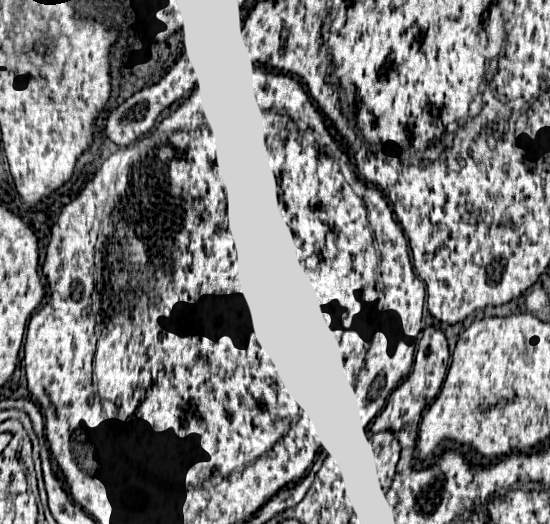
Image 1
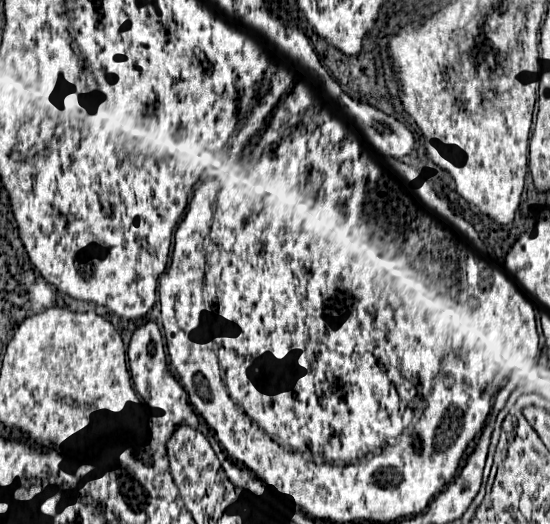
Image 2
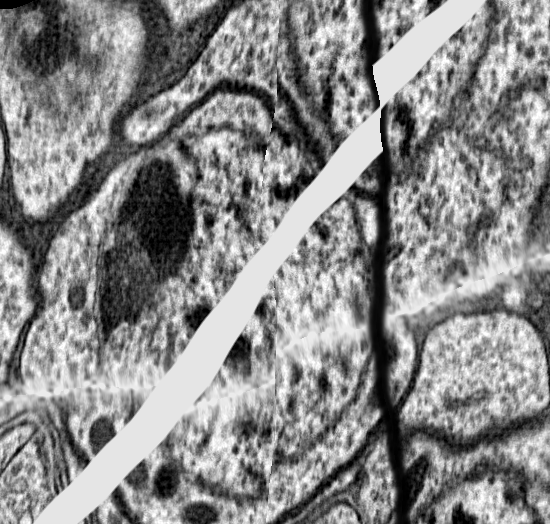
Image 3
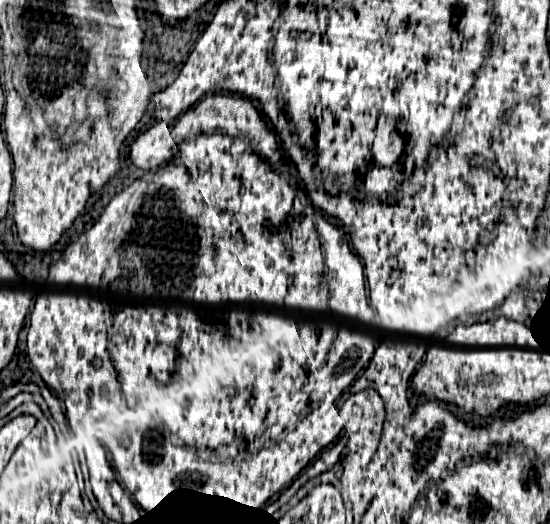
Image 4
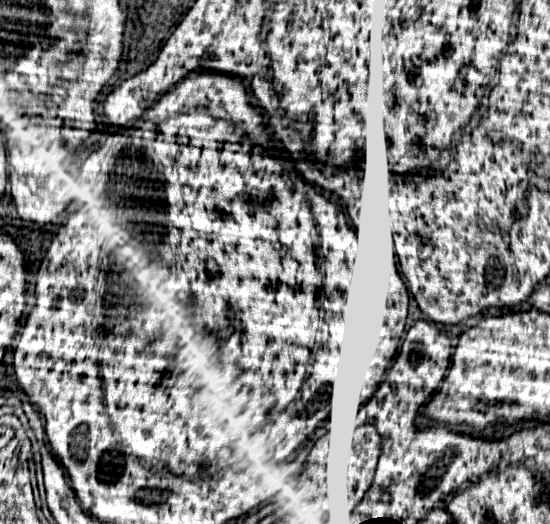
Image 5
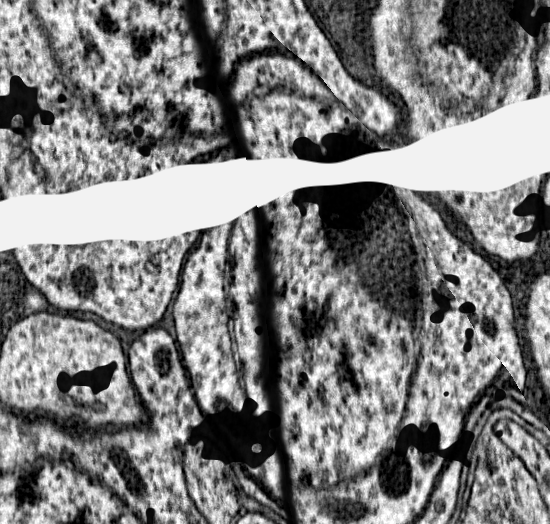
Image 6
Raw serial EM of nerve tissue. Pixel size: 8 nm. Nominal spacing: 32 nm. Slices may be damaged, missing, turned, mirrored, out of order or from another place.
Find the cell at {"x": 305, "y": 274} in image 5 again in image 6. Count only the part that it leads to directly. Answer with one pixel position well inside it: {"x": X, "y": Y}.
{"x": 301, "y": 387}

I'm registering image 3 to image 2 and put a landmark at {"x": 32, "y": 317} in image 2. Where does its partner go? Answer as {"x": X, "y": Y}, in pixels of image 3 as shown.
{"x": 521, "y": 320}

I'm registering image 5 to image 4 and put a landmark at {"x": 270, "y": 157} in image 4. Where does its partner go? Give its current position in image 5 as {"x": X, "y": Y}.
{"x": 256, "y": 135}

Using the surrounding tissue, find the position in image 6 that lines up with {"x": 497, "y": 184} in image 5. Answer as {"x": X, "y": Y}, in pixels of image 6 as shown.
{"x": 63, "y": 149}

